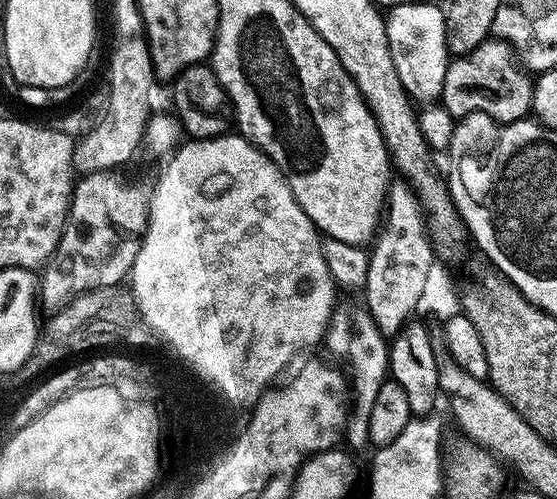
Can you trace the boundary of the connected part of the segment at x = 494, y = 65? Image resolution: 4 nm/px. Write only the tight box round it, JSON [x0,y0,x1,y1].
[441,37,535,124]

